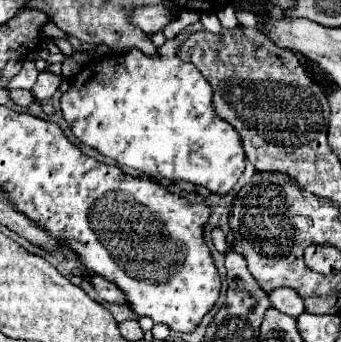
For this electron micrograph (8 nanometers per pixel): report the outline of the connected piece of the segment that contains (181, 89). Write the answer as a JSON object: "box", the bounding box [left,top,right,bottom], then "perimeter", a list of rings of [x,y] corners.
{"box":[61,21,245,195],"perimeter":[[[200,21],[193,23],[175,39],[165,41],[159,47],[157,57],[149,57],[133,49],[123,55],[111,55],[99,61],[91,61],[89,67],[83,67],[71,79],[71,85],[61,99],[63,119],[71,127],[71,133],[79,141],[97,149],[101,155],[111,157],[125,167],[137,169],[151,179],[155,175],[161,175],[169,181],[189,181],[207,187],[209,191],[219,195],[229,193],[245,169],[241,135],[237,129],[233,129],[233,125],[229,127],[229,123],[217,115],[213,105],[213,87],[207,83],[201,71],[177,57],[177,51],[185,43],[189,33],[203,29]]]}

